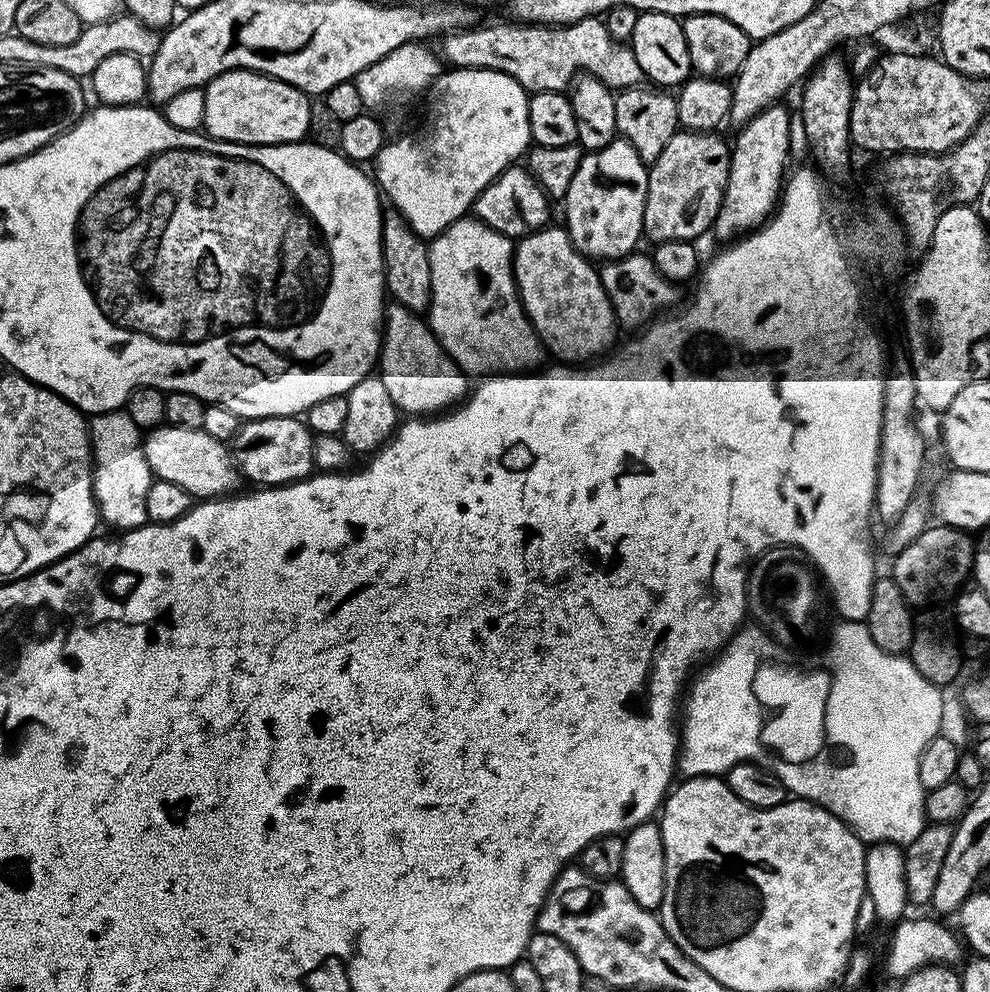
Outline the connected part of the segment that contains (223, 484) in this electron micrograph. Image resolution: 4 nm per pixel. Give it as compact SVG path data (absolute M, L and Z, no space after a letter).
M173 424L151 429L143 437L146 462L153 477L182 486L194 498L223 498L235 493L242 477L229 445L210 438L203 428L179 428Z

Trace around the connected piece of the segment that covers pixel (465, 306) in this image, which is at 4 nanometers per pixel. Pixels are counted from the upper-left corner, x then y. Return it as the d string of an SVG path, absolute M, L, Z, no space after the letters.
M475 218L457 220L431 241L428 257L432 275L432 302L426 309L426 320L457 368L476 378L497 374L519 374L537 367L542 353L540 337L532 329L516 292L512 276L514 244L509 237L495 232Z

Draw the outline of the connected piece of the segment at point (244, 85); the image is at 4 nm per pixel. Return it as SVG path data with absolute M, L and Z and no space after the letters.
M237 70L234 72L223 72L222 75L216 76L204 88L204 97L206 98L206 114L204 115L203 131L211 136L213 140L225 140L235 144L294 144L305 139L308 132L308 123L312 120L312 108L308 105L309 97L303 92L299 92L294 86L286 82L276 80L273 76L263 76L261 72L245 72Z

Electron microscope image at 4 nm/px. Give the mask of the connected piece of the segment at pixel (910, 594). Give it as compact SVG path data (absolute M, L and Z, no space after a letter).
M929 526L906 550L895 553L890 569L892 579L898 582L898 590L913 606L924 604L935 596L944 596L952 587L963 585L974 568L974 540L967 532L947 526Z

